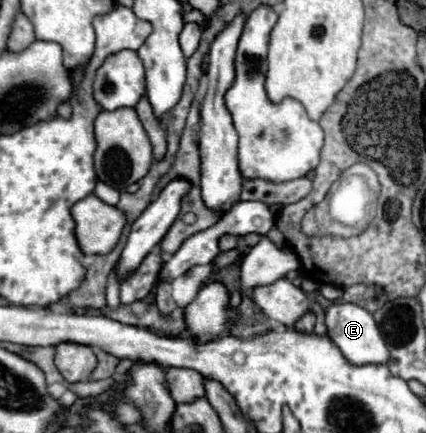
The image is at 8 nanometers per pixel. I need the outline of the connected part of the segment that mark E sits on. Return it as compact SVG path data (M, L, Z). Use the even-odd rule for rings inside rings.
M332 303L326 309L326 327L328 327L328 337L332 343L342 351L348 363L354 365L368 365L368 363L388 363L390 353L386 347L386 341L382 339L382 333L378 331L378 325L374 323L372 313L366 309L354 305L354 303Z

